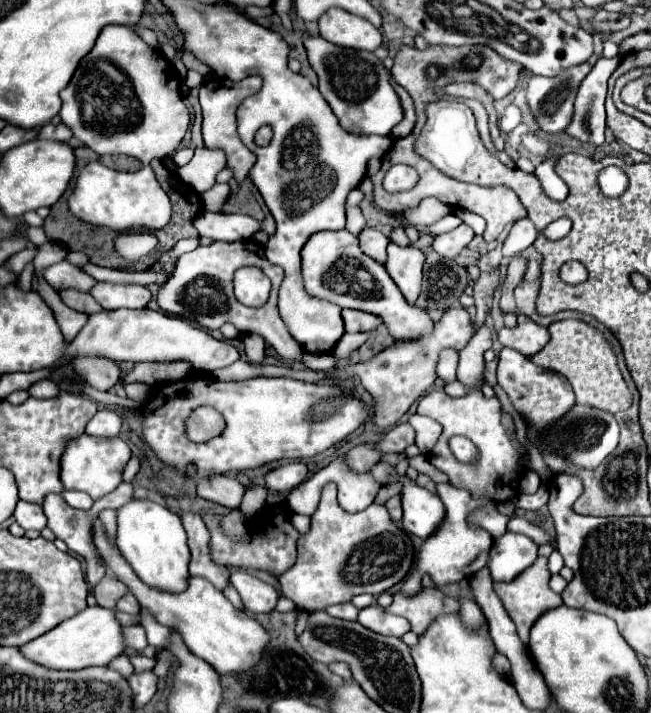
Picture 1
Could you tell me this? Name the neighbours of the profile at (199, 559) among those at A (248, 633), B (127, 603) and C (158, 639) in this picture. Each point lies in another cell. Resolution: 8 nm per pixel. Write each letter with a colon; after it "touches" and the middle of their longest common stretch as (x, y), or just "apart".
A: touches (207, 580)
B: apart
C: apart

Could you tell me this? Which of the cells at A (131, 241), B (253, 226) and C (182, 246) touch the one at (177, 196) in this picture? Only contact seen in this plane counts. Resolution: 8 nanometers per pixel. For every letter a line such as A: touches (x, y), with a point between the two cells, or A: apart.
A: touches (158, 241)
B: touches (193, 221)
C: touches (181, 239)

